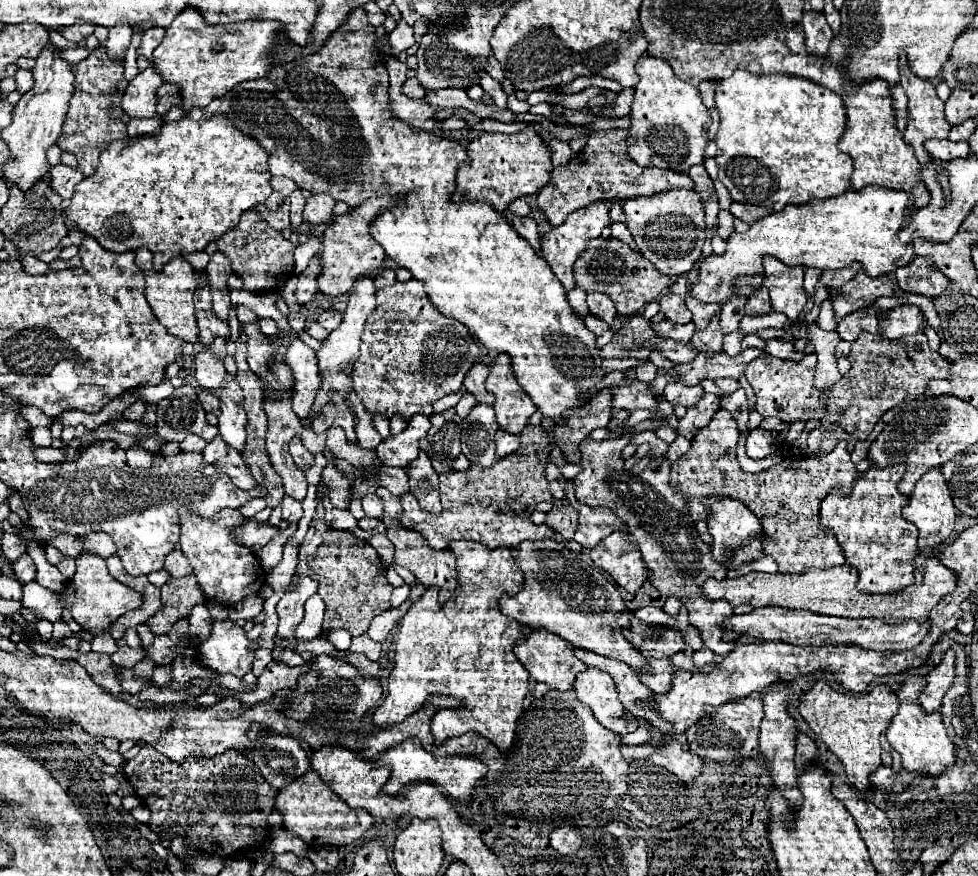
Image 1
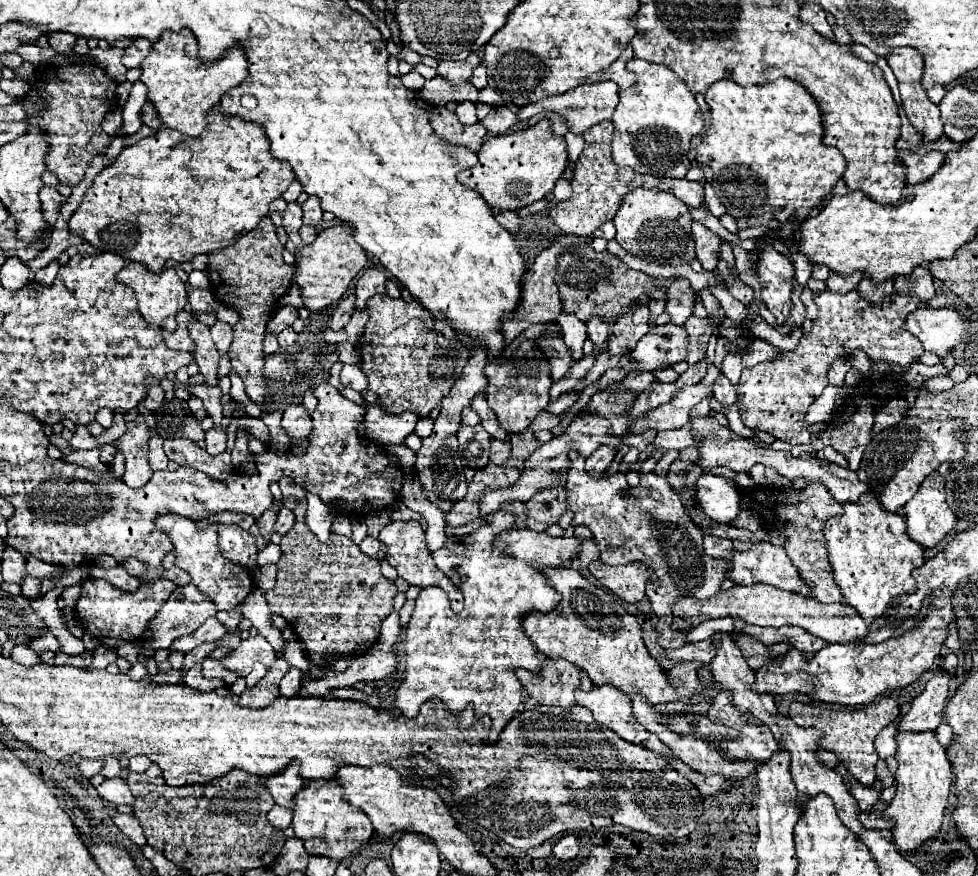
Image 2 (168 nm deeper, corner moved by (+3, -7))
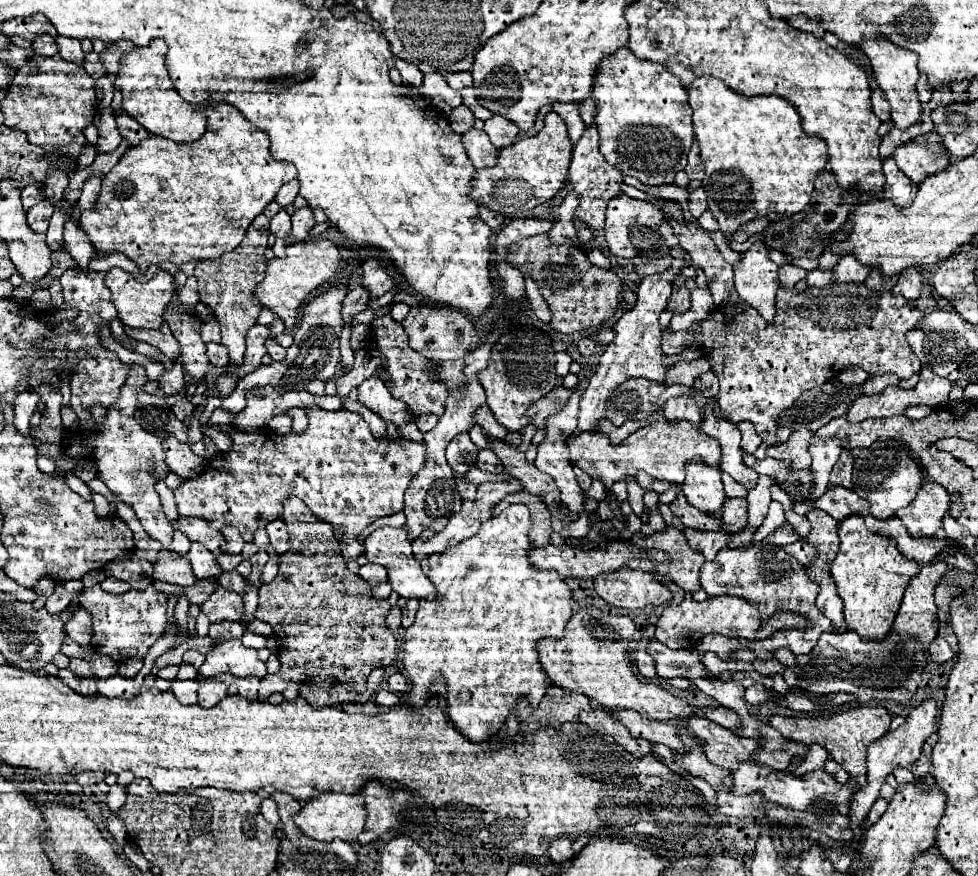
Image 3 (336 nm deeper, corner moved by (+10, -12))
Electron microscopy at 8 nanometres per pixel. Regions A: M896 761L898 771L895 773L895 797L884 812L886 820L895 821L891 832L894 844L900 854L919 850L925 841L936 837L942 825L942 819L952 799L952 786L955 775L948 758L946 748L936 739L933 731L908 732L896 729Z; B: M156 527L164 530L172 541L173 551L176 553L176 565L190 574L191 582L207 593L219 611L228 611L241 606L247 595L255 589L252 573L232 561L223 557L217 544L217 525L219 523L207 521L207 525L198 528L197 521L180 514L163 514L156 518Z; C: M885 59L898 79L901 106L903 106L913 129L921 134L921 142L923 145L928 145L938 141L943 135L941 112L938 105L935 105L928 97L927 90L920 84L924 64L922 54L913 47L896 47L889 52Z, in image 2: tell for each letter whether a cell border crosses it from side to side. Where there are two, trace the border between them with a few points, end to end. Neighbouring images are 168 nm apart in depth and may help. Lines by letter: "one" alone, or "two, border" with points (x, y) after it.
A: one
B: one
C: one

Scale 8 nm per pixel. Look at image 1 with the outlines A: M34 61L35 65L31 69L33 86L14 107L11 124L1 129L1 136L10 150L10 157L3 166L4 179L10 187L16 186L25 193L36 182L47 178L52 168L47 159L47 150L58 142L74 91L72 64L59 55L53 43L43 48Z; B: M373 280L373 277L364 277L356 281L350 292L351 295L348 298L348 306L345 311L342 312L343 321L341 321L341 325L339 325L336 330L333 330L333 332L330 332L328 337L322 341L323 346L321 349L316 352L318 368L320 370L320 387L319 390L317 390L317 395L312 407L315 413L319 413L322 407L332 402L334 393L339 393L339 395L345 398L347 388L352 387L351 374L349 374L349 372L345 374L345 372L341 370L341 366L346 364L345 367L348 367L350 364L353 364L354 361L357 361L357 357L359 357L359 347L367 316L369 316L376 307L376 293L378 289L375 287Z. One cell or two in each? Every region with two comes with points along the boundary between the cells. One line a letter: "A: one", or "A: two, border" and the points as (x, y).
A: one
B: one

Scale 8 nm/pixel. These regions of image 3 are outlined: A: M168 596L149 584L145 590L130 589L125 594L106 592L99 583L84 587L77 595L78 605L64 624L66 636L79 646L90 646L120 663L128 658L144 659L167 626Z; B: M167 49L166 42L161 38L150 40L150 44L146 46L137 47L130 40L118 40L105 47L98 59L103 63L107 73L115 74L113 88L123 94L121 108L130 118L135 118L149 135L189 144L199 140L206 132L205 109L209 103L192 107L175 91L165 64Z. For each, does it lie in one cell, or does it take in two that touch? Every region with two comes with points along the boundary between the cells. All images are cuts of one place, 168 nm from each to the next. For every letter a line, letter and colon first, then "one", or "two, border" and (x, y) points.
A: two, border (79, 606), (81, 605), (91, 616), (91, 644)
B: two, border (136, 47), (126, 51), (119, 58), (118, 70), (114, 73)

